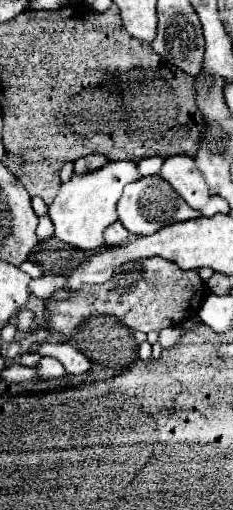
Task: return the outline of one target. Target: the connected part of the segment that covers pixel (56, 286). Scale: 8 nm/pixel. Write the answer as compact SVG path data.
M42 274L40 278L32 280L30 286L38 288L38 296L42 296L44 300L48 300L54 292L58 290L68 290L68 276L66 274Z

